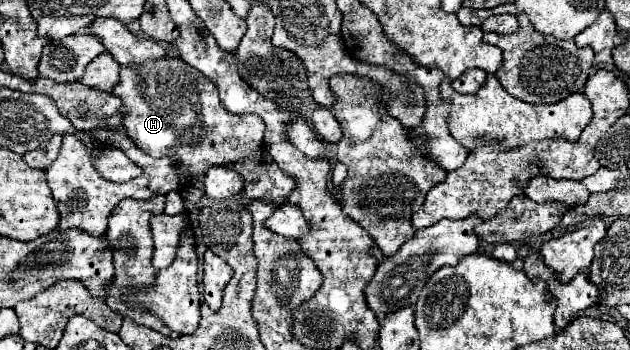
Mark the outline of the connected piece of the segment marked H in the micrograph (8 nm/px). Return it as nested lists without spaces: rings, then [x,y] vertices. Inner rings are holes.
[[[166,57],[156,61],[144,61],[140,65],[128,65],[120,69],[120,81],[114,85],[112,93],[124,101],[124,129],[130,139],[152,157],[180,157],[180,171],[196,177],[204,173],[212,165],[220,165],[226,161],[236,161],[244,155],[254,155],[262,149],[264,121],[256,115],[232,115],[220,105],[216,85],[204,77],[198,69],[192,69],[178,57]]]

